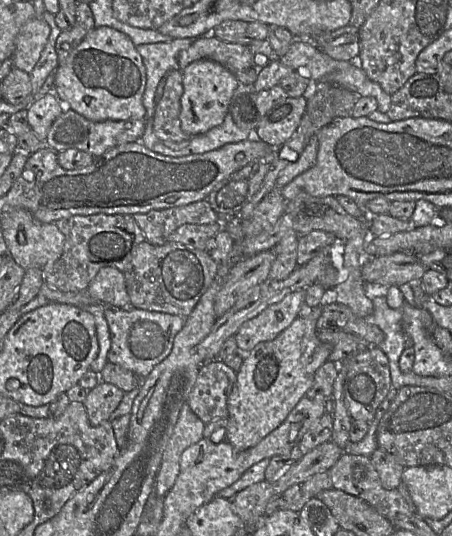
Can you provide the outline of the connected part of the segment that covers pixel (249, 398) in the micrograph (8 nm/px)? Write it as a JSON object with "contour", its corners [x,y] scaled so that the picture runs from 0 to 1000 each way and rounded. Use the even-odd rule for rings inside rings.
{"contour":[[[673,573],[673,580],[606,634],[577,638],[551,659],[524,694],[502,746],[498,821],[524,840],[566,832],[615,799],[688,724],[697,694],[728,672],[735,647],[701,629],[701,599],[712,573]]]}

